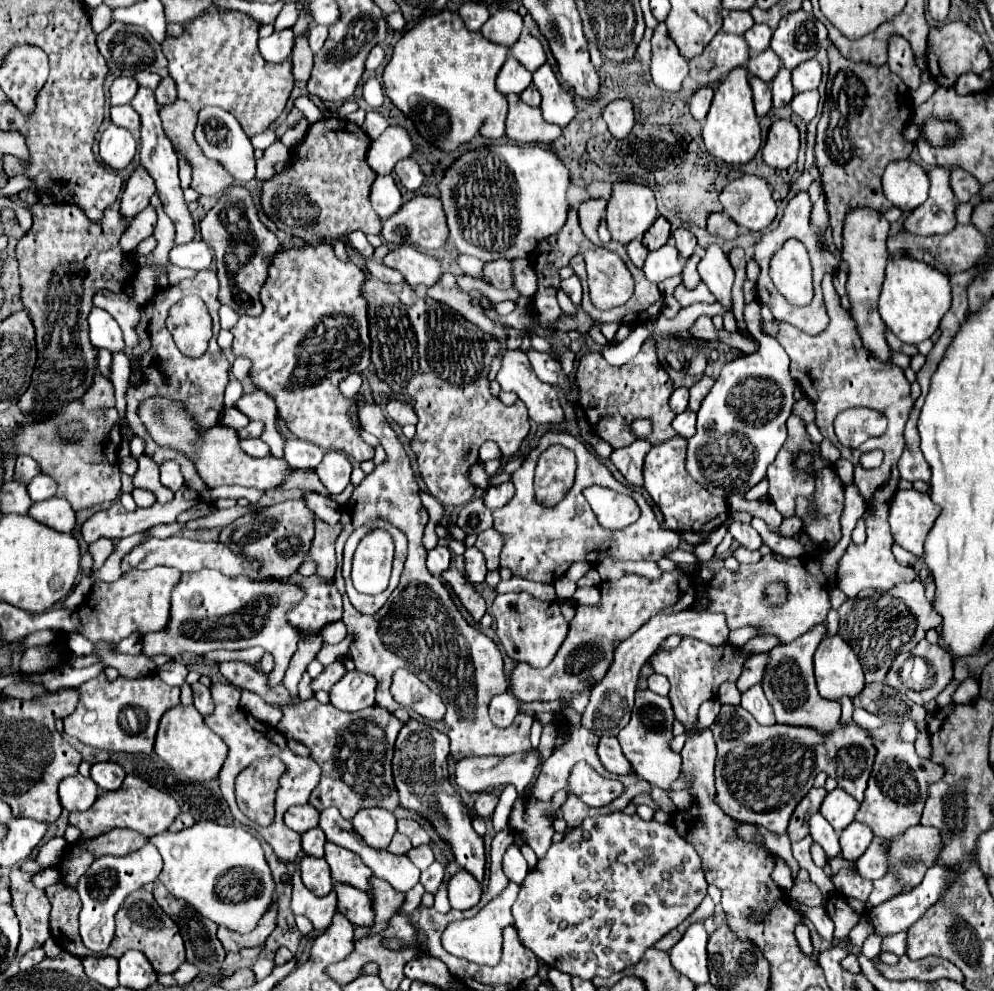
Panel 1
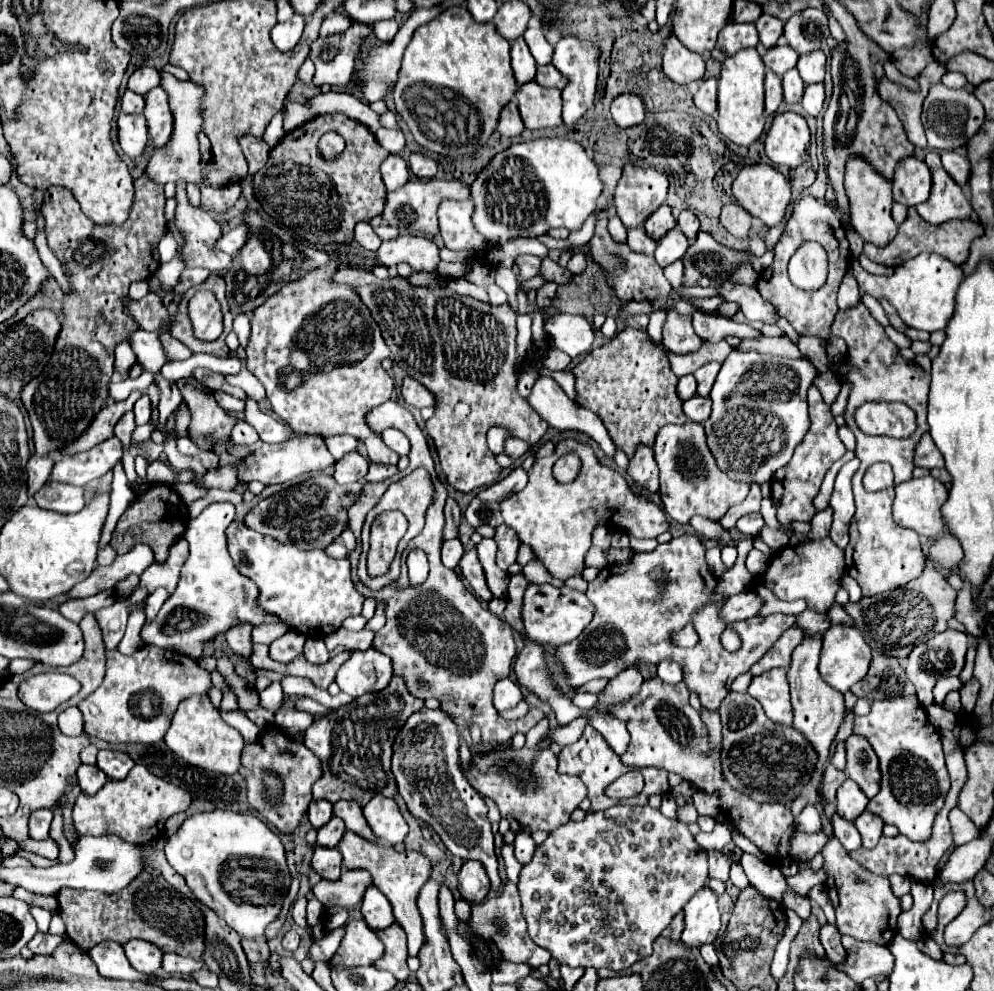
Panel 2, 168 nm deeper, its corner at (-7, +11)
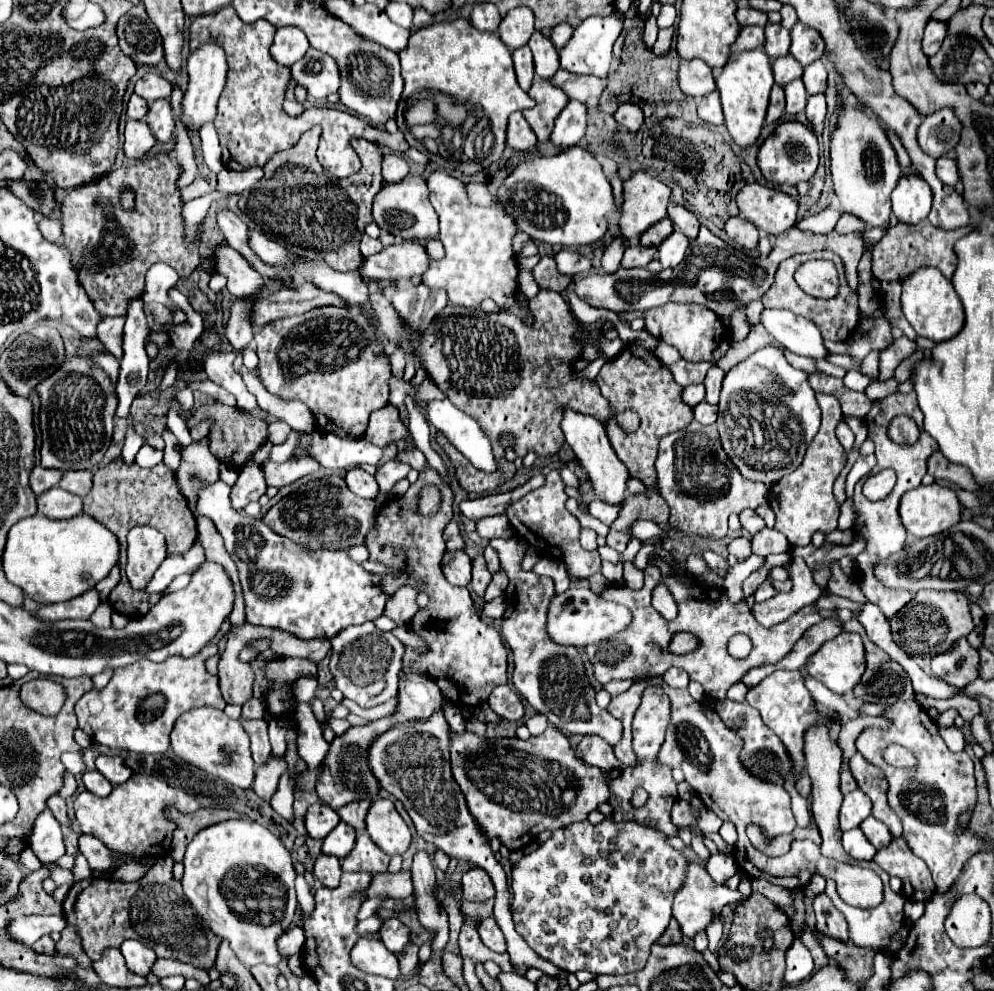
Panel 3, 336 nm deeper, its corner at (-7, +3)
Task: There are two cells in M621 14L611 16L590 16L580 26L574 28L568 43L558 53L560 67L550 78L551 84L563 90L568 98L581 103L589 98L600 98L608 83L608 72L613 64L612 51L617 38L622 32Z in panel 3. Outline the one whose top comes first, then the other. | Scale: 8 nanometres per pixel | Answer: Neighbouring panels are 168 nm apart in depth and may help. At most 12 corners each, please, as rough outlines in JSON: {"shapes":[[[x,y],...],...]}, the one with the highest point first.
{"shapes":[[[621,14],[590,16],[558,53],[560,68],[608,79]],[[560,67],[550,81],[581,103],[600,98],[608,79]]]}

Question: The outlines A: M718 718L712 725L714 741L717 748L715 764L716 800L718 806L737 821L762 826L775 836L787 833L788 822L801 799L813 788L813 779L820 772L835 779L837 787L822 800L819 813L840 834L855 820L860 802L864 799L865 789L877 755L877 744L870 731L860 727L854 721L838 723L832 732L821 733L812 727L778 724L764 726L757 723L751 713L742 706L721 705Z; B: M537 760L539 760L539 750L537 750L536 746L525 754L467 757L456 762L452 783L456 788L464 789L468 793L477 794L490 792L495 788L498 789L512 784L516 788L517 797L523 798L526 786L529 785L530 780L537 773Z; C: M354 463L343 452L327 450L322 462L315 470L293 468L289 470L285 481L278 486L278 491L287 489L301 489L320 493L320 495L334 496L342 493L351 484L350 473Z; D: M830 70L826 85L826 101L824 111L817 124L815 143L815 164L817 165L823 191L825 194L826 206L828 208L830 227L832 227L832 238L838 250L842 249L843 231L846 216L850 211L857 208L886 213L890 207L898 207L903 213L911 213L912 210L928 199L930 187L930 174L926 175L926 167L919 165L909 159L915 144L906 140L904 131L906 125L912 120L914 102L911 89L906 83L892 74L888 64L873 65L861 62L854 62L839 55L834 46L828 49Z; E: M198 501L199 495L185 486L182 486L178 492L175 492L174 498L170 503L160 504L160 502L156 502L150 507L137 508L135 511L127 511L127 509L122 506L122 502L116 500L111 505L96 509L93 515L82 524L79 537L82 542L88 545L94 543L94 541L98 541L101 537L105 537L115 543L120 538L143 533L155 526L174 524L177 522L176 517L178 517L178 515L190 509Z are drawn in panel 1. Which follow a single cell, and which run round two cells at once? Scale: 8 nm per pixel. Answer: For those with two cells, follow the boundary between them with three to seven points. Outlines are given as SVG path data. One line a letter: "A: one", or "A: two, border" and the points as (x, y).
A: two, border (837, 787), (839, 786), (845, 790), (859, 802)
B: one
C: two, border (313, 471), (317, 474), (320, 482), (330, 495)
D: two, border (907, 158), (891, 161), (885, 167), (881, 177), (882, 192), (893, 206)
E: one

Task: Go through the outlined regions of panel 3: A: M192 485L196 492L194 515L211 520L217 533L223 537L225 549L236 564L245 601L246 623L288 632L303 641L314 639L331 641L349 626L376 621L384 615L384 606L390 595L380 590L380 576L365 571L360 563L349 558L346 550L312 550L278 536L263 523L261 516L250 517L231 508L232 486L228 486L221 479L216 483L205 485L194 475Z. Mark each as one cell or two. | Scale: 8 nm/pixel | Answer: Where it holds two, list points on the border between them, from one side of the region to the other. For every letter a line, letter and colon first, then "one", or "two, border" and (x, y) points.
A: one

